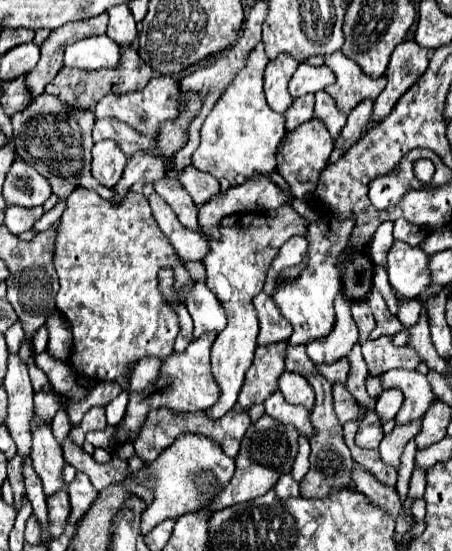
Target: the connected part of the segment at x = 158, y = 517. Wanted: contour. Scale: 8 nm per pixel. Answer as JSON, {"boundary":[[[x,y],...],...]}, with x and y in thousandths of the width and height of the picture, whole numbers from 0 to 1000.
{"boundary":[[[409,788],[409,791],[392,795],[365,820],[356,820],[356,828],[334,846],[330,842],[316,846],[316,853],[308,853],[299,864],[285,868],[285,871],[299,871],[299,875],[334,875],[338,878],[343,907],[316,929],[316,940],[312,940],[316,969],[334,966],[347,951],[356,951],[369,940],[396,940],[396,936],[405,936],[414,929],[431,929],[436,922],[449,918],[449,911],[462,900],[440,897],[436,882],[423,871],[427,857],[436,857],[458,875],[454,853],[467,853],[480,864],[480,871],[493,886],[515,864],[515,842],[520,842],[520,835],[498,828],[498,820],[489,820],[489,813],[480,813],[480,806],[471,806],[471,799],[462,799],[462,795],[427,791],[427,788]]]}

